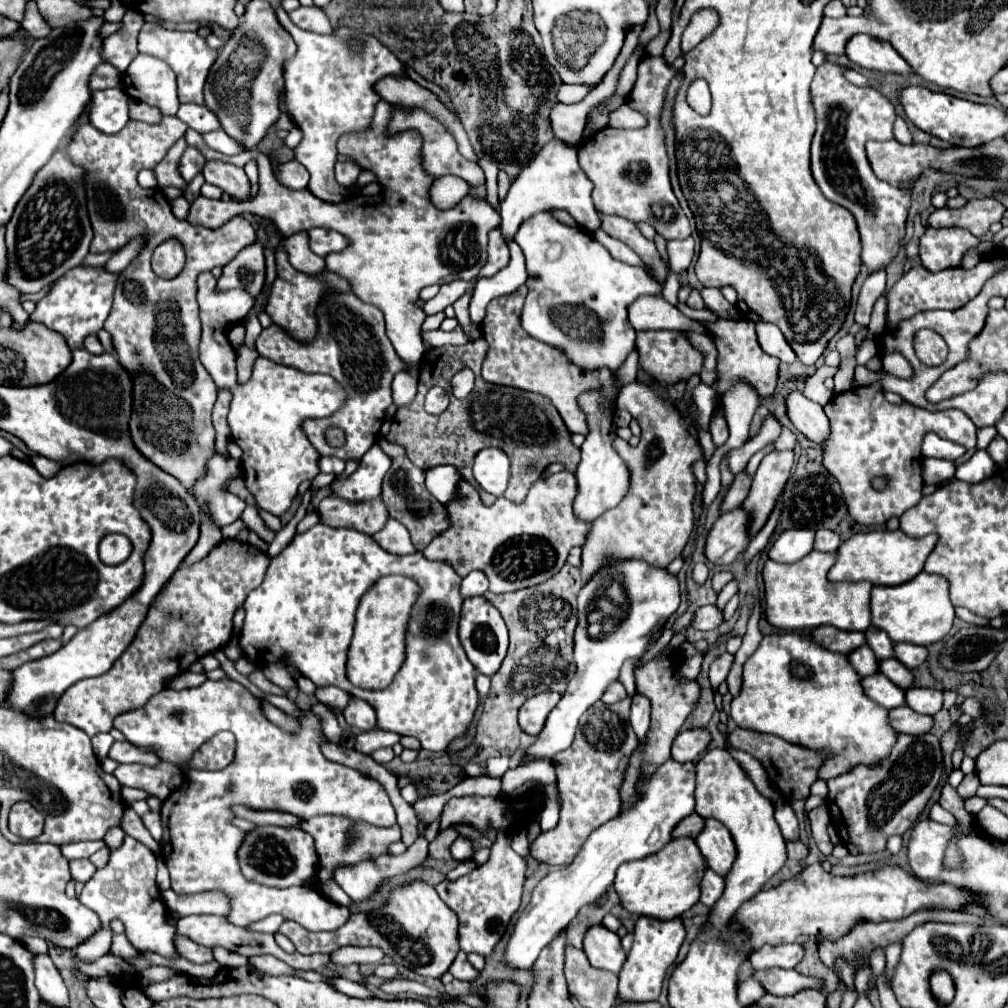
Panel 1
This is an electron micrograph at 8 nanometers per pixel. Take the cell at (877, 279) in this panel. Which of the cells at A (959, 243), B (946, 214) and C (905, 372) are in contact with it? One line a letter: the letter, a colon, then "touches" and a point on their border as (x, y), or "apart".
A: apart
B: apart
C: apart

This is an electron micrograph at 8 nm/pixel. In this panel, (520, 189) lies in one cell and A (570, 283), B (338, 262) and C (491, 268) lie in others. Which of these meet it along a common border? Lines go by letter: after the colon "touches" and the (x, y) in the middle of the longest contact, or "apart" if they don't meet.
A: touches (528, 219)
B: touches (500, 218)
C: touches (502, 235)

